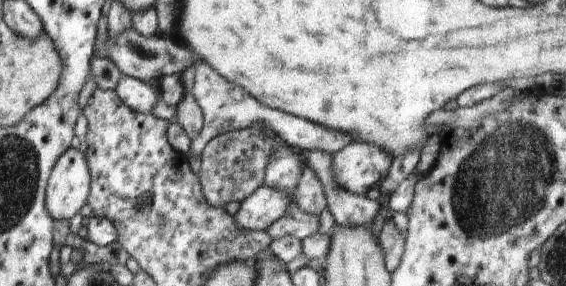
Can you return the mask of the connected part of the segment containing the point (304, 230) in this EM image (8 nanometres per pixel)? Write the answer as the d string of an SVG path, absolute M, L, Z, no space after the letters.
M292 201L287 212L274 223L271 223L265 229L265 232L272 240L291 235L302 241L312 232L316 232L320 227L319 225L318 216L302 213L300 208Z

